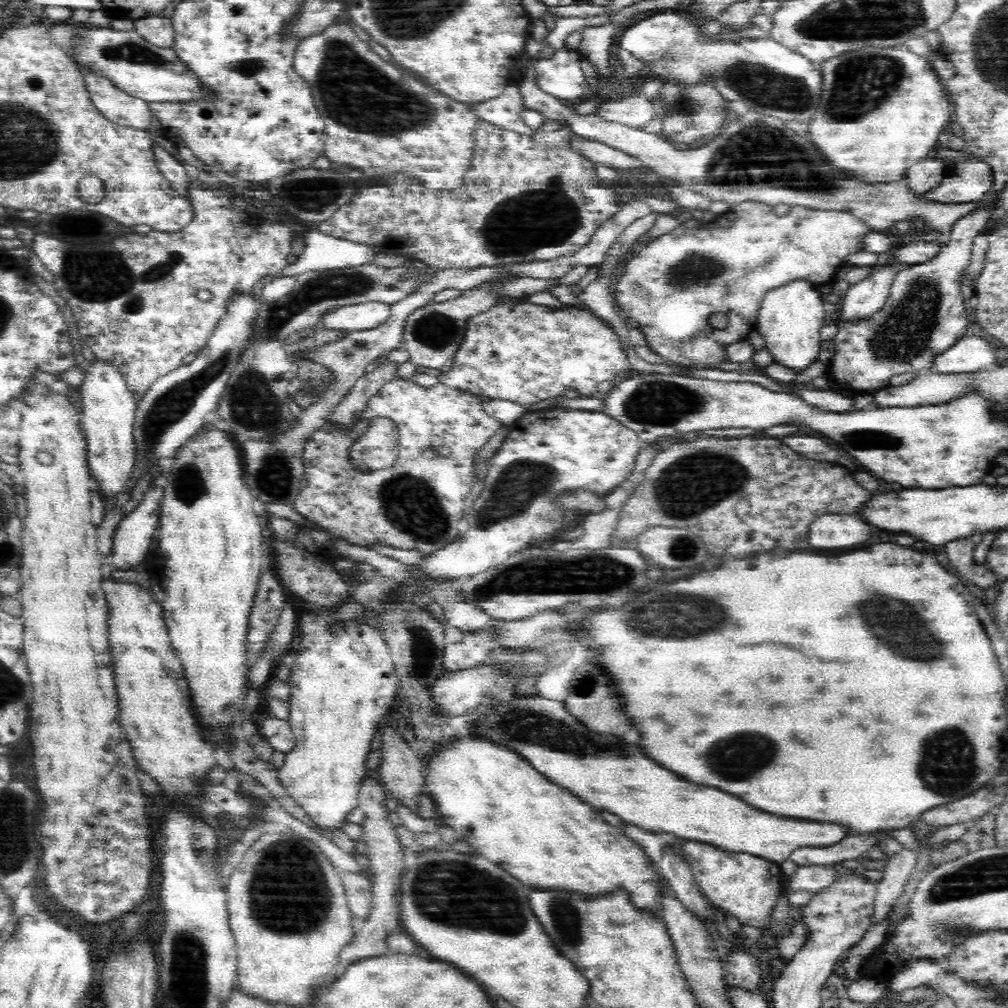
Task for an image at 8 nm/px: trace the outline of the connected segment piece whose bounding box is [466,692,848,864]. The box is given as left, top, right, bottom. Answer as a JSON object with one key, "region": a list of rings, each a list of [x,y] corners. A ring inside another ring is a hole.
{"region":[[[510,692],[488,702],[490,704],[480,704],[474,716],[466,720],[472,722],[470,736],[506,744],[520,752],[519,758],[530,762],[534,771],[546,776],[555,786],[580,796],[582,802],[594,806],[593,810],[617,814],[624,822],[641,830],[662,831],[779,864],[788,860],[790,852],[796,848],[827,847],[848,836],[846,828],[838,828],[836,824],[778,820],[778,816],[768,816],[767,812],[754,810],[752,806],[748,808],[742,799],[734,800],[734,796],[726,796],[726,792],[718,792],[716,788],[694,788],[694,784],[670,776],[666,768],[658,768],[654,760],[646,760],[646,756],[638,752],[638,744],[626,744],[616,735],[588,730],[556,700]],[[516,714],[520,722],[516,722]],[[516,724],[522,728],[520,736],[516,736]]]}

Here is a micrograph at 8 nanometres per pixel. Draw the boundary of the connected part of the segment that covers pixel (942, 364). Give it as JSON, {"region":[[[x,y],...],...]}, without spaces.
{"region":[[[964,336],[934,358],[934,372],[940,374],[977,373],[996,365],[996,347],[980,336]]]}

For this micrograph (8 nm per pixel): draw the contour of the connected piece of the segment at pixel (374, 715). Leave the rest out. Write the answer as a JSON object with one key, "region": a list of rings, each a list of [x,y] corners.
{"region":[[[352,597],[344,604],[334,608],[318,608],[318,612],[303,614],[298,617],[297,629],[300,631],[299,648],[291,650],[291,692],[290,723],[296,734],[296,746],[285,754],[285,762],[278,769],[278,780],[294,802],[318,826],[338,830],[344,828],[346,814],[360,803],[358,786],[368,774],[364,762],[368,758],[370,744],[374,740],[377,727],[383,716],[388,714],[398,691],[399,678],[389,651],[389,645],[381,632],[364,622],[366,607]]]}

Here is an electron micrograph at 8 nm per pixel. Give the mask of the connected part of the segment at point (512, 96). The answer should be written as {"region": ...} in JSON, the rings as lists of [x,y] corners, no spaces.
{"region":[[[518,84],[509,85],[502,95],[496,96],[496,98],[474,103],[472,109],[474,109],[474,113],[480,115],[482,121],[495,124],[502,129],[528,136],[534,136],[534,132],[538,132],[538,130],[531,129],[520,118],[523,102]]]}

